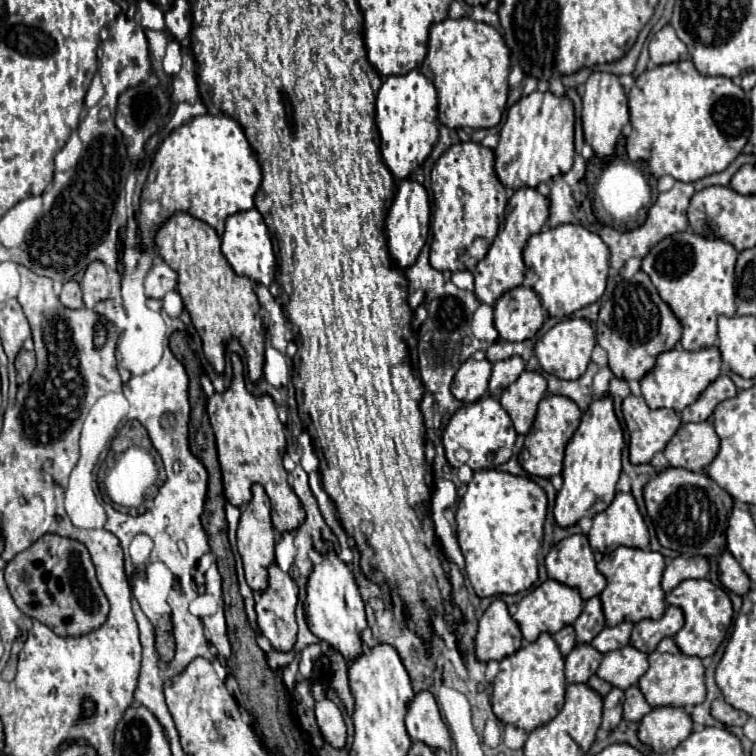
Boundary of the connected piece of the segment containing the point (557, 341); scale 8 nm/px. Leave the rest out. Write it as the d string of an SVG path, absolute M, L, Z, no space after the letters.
M564 319L560 323L556 323L548 333L544 333L538 339L538 343L534 347L534 355L538 357L540 367L548 375L572 381L572 379L582 377L582 373L586 371L594 345L596 345L594 331L586 319Z

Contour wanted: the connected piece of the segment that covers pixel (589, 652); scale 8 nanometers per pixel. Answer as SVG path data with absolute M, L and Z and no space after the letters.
M592 645L574 647L566 657L566 683L586 683L598 669L602 661L602 653L598 653Z

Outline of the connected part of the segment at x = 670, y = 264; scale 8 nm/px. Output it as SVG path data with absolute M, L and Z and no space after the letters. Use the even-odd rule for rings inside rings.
M676 233L660 241L642 261L642 271L652 279L662 301L682 325L680 345L686 351L714 347L718 341L716 321L720 315L734 317L734 263L736 249L720 239L704 239L694 233Z

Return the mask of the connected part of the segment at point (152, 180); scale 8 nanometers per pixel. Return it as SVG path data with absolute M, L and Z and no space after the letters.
M210 113L190 119L188 123L174 129L160 143L160 147L152 159L148 179L146 179L146 185L142 191L140 211L136 215L142 245L154 249L152 237L154 237L156 229L162 225L164 219L168 219L170 215L174 215L178 211L184 211L184 213L190 213L192 217L202 219L218 235L222 235L226 217L230 217L238 211L248 211L254 207L254 195L256 195L260 183L262 183L262 171L260 171L258 157L256 157L254 149L250 147L250 143L246 141L246 135L244 135L242 127L238 125L238 121L234 121L228 115L210 115Z

